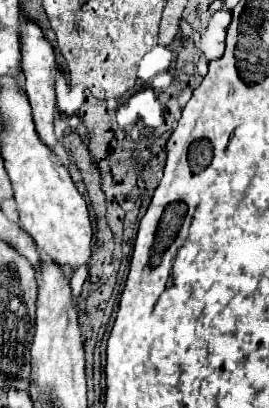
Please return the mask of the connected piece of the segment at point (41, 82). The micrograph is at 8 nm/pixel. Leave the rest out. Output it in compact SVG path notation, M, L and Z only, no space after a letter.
M23 22L23 72L25 72L25 92L33 108L33 122L39 138L45 146L53 148L57 144L55 136L55 114L57 114L57 96L55 96L55 54L53 46L43 38L41 30L33 22Z

